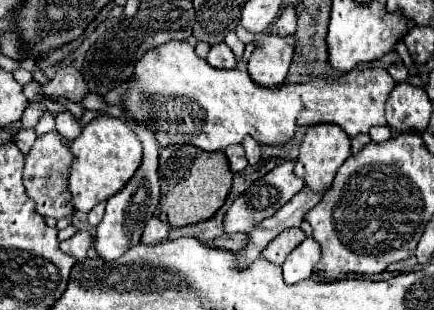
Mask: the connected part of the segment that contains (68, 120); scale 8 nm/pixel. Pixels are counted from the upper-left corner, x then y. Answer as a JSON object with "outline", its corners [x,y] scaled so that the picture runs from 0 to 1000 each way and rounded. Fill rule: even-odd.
{"outline":[[[147,355],[147,361],[134,361],[129,368],[129,419],[134,419],[134,432],[152,452],[152,458],[166,458],[180,432],[184,432],[184,406],[180,406],[180,394],[175,394],[175,381],[157,361],[157,355]]]}

